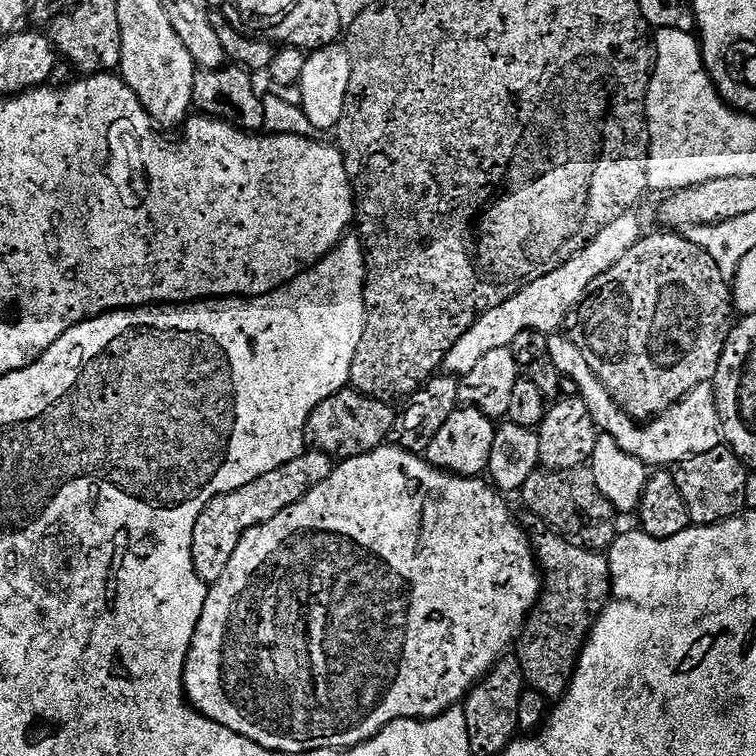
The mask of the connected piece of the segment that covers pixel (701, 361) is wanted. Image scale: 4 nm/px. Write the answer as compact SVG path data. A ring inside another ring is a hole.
M648 234L641 238L616 265L610 266L597 280L590 282L588 291L593 288L604 288L604 292L600 292L600 296L596 296L596 300L592 300L592 304L588 304L588 308L584 308L584 312L577 308L574 312L575 321L592 320L592 332L588 332L588 336L584 336L584 340L575 341L578 350L582 352L582 357L586 358L590 369L598 378L604 376L602 382L608 380L604 385L606 390L611 392L613 399L623 412L637 422L651 421L667 411L672 404L678 403L681 397L687 395L700 383L711 381L712 377L716 375L724 342L730 331L728 315L733 315L734 312L729 281L722 274L722 270L718 270L714 258L710 258L710 254L706 254L706 250L702 250L697 244L690 242L687 235L668 235L672 236L649 236ZM684 296L688 296L688 300L692 300L692 304L688 304L688 308L676 308L676 312L664 312L664 308L672 308L672 304L680 304L680 300L684 300Z

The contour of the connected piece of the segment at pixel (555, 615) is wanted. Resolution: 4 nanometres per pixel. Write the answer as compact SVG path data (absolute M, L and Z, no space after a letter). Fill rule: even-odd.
M532 512L521 513L518 516L520 526L528 533L532 551L542 569L542 587L539 599L514 641L514 654L529 689L547 698L559 698L567 692L584 641L608 603L612 576L608 573L608 558L603 551L592 551L573 543Z

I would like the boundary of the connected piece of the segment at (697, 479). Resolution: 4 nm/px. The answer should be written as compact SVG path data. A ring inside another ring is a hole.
M727 446L691 456L677 463L674 475L692 524L696 526L721 524L731 516L741 515L747 509L746 482L749 473L748 465L743 464Z

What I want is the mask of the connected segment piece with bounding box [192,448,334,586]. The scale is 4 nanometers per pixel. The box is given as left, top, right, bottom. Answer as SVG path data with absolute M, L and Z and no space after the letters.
M312 448L298 458L267 471L246 486L212 498L194 526L192 561L200 579L209 586L215 584L218 578L222 578L232 557L232 551L238 546L246 530L259 527L261 523L269 521L282 510L296 504L314 485L325 481L333 467L333 457Z

